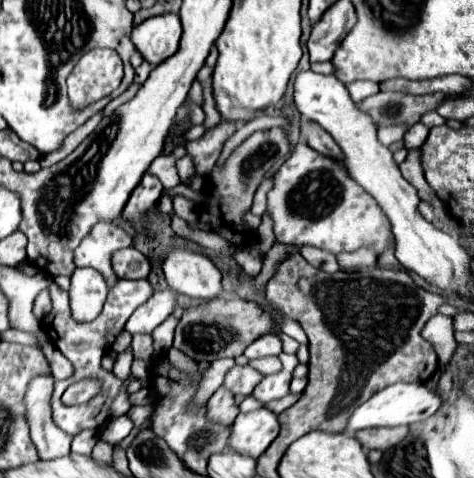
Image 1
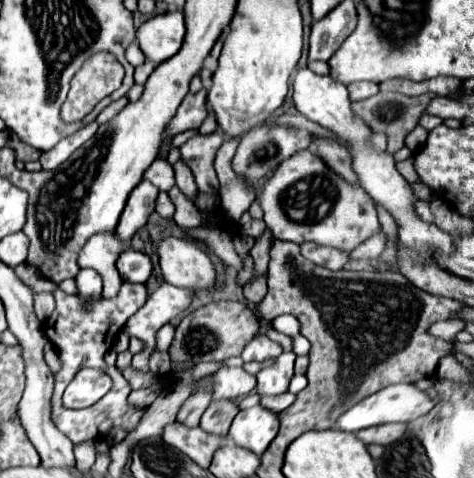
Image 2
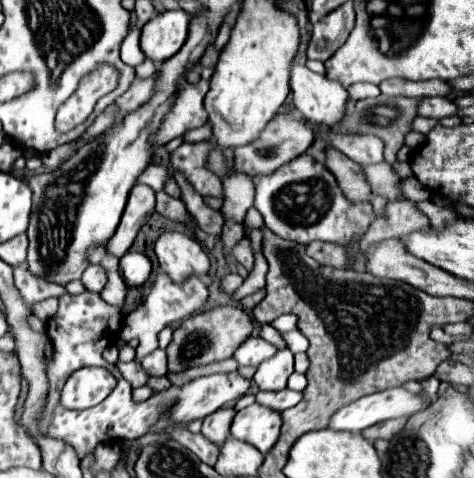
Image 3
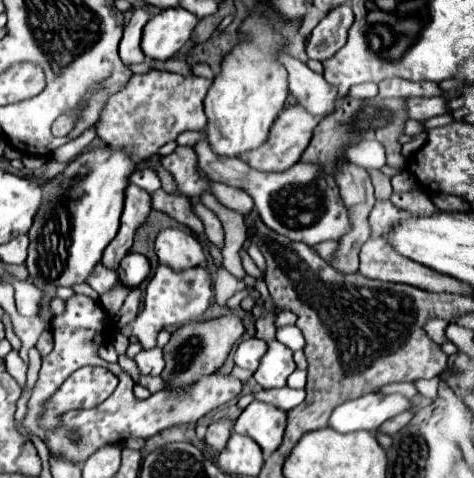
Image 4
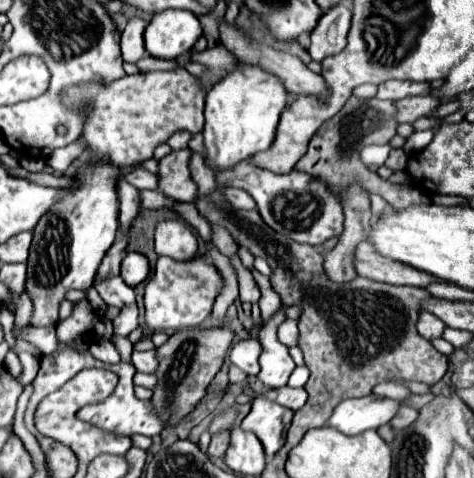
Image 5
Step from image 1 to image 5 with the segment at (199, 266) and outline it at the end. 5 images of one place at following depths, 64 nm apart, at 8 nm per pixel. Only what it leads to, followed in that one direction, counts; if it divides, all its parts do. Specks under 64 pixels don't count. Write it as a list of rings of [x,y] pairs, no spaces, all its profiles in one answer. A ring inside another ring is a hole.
[[[166,218],[156,224],[156,252],[174,260],[190,260],[198,254],[198,240],[182,218]]]

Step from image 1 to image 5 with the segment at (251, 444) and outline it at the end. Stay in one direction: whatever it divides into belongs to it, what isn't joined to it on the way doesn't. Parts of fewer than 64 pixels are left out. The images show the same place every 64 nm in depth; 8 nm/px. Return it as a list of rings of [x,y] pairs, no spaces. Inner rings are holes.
[[[256,396],[250,408],[250,414],[242,420],[240,428],[248,432],[256,432],[260,438],[266,458],[270,460],[276,456],[276,452],[284,446],[286,430],[290,428],[294,412],[286,406],[280,406],[278,402],[272,402],[268,398]]]

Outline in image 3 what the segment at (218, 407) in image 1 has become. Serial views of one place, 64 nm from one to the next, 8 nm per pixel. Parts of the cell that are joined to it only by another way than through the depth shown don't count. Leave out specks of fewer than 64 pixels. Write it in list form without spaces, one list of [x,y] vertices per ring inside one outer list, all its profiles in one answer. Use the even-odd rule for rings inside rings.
[[[220,408],[204,418],[202,424],[202,436],[214,442],[216,446],[222,446],[224,440],[230,436],[230,426],[236,416],[234,408]]]

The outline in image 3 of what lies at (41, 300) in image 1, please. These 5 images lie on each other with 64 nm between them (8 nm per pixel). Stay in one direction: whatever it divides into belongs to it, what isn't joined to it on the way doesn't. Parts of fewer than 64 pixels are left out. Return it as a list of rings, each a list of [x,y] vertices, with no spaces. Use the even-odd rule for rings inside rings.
[[[48,298],[48,300],[42,300],[42,302],[34,304],[32,312],[34,312],[42,322],[46,322],[46,320],[50,320],[50,318],[56,314],[56,308],[58,308],[58,298]]]

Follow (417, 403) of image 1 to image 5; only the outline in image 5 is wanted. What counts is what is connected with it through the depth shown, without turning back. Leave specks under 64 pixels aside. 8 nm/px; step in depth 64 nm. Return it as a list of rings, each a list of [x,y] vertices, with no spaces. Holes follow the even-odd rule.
[[[374,394],[364,398],[348,398],[334,408],[328,426],[340,430],[342,434],[360,434],[364,430],[388,424],[398,406],[398,400],[378,398]]]

